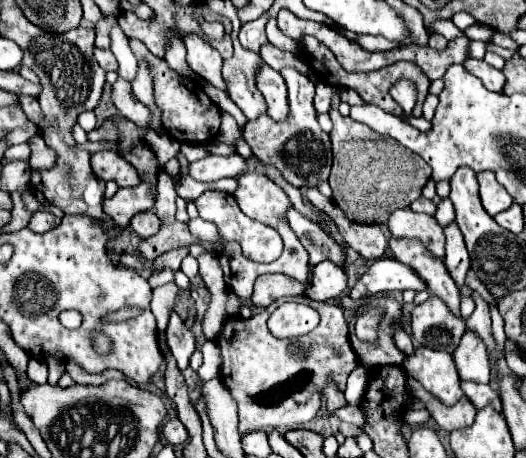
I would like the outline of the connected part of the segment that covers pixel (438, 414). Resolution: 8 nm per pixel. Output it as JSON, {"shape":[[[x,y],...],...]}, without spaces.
{"shape":[[[409,378],[409,388],[413,388],[415,398],[425,402],[431,418],[439,424],[439,428],[453,432],[453,430],[461,430],[461,428],[467,428],[473,424],[473,418],[477,412],[475,412],[475,408],[471,408],[471,402],[465,396],[455,406],[447,408],[447,406],[439,404],[429,392],[425,392],[417,380]]]}

